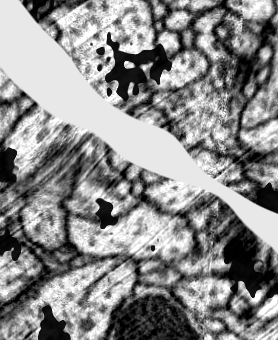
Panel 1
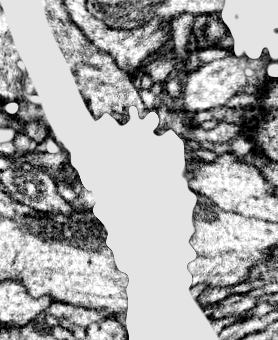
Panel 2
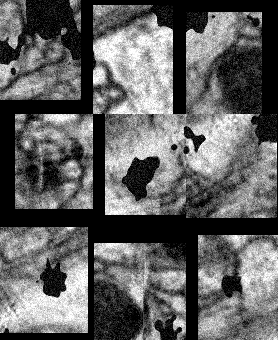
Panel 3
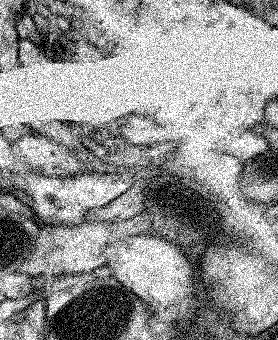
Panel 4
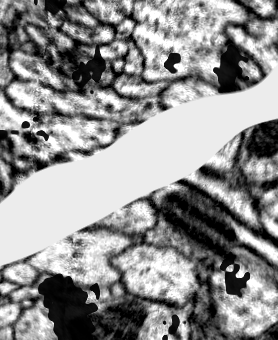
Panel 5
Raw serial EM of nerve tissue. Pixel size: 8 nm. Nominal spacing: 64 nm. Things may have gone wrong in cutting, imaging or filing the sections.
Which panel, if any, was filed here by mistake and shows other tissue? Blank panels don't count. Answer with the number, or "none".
2

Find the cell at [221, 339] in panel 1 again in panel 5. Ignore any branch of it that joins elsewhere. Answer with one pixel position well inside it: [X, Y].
[6, 315]

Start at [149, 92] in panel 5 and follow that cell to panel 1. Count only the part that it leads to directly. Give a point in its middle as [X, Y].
[183, 70]

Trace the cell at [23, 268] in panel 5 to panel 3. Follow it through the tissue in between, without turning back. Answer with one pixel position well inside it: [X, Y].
[172, 281]

